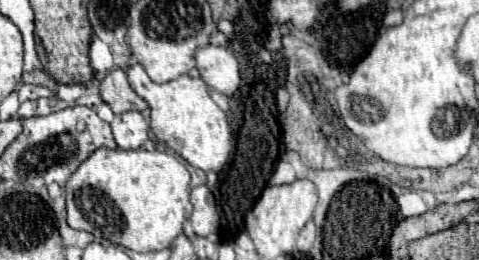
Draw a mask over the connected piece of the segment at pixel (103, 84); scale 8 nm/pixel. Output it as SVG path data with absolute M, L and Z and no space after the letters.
M119 68L109 72L99 82L99 92L101 92L101 98L111 106L111 110L115 114L123 114L127 110L139 110L141 112L147 108L147 102L131 90L131 86L127 82L127 74Z

